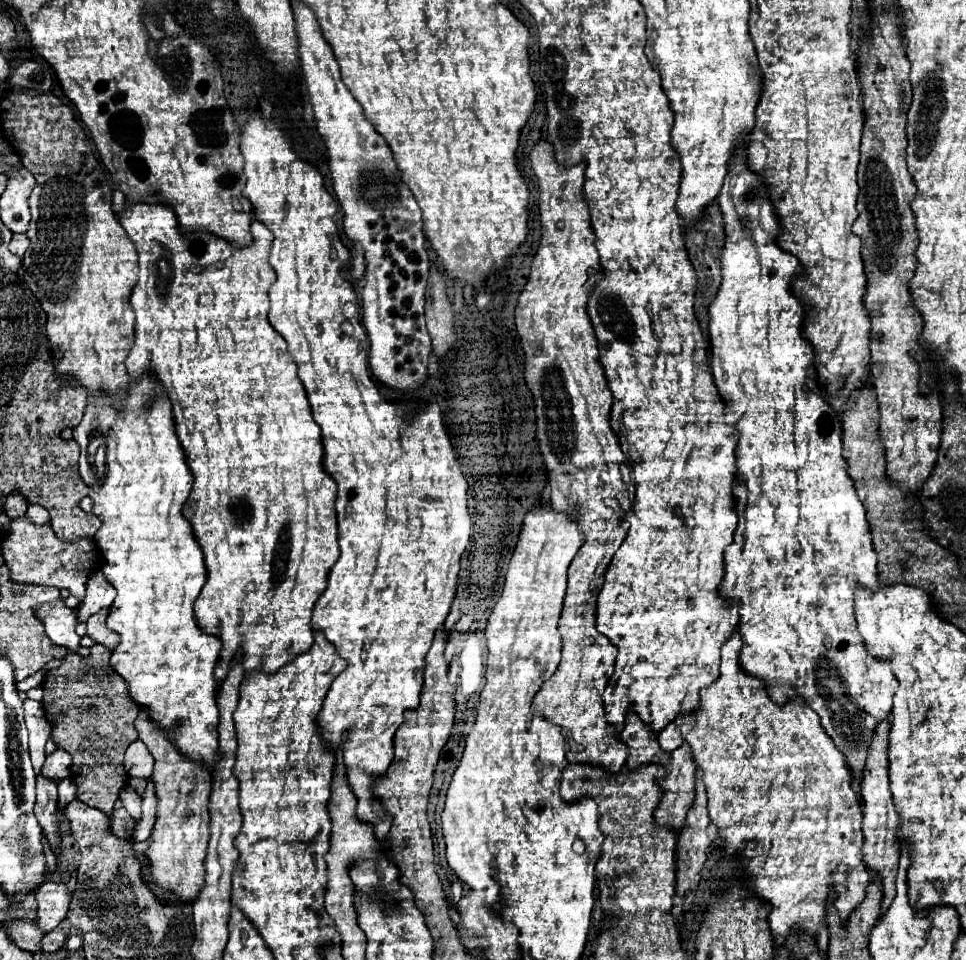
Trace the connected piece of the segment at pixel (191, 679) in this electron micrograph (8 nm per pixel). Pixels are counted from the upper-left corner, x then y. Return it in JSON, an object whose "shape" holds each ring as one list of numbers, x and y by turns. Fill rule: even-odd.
{"shape":[[146,371,126,385,122,411,118,411,112,403,114,399,108,393,88,393,84,417,80,425,74,427,74,439,82,449,78,463,80,475,90,485,94,515,102,521,102,527,94,537,96,551,100,555,102,573,118,591,106,619,108,629,120,635,120,645,112,653,110,665,126,679,132,701,148,707,152,711,152,719,162,729,170,729,174,745,188,757,192,755,192,759,200,759,212,769,218,745,218,707,214,701,218,681,214,671,220,661,222,641,200,629,192,609,208,579,202,547,196,541,192,523,182,513,194,477,176,437,172,405,168,397,164,397,162,383,156,381,152,373],[98,463,104,465,102,475,98,473]]}

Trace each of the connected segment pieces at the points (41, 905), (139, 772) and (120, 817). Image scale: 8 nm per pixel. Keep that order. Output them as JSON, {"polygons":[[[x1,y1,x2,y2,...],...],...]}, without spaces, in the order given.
{"polygons":[[[46,881,36,889,38,899,38,925,44,933,50,933,66,917,70,907,70,891,62,881]],[[136,739,130,743,130,747,126,749,126,757,124,757,124,765,128,769,128,773,132,777,142,777,142,779,150,779,152,769,154,769,154,757,150,755,148,747]],[[116,809,112,811,112,831,118,837,132,837,134,831,134,819,126,813,126,809]]]}

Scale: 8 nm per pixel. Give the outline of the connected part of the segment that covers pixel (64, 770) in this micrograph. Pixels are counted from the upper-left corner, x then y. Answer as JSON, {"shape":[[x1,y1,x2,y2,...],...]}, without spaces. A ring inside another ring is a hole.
{"shape":[[62,747,56,749,54,753,50,753,44,761,42,773,48,773,50,777,54,777,56,781,64,779,70,775,70,753,64,751]]}

